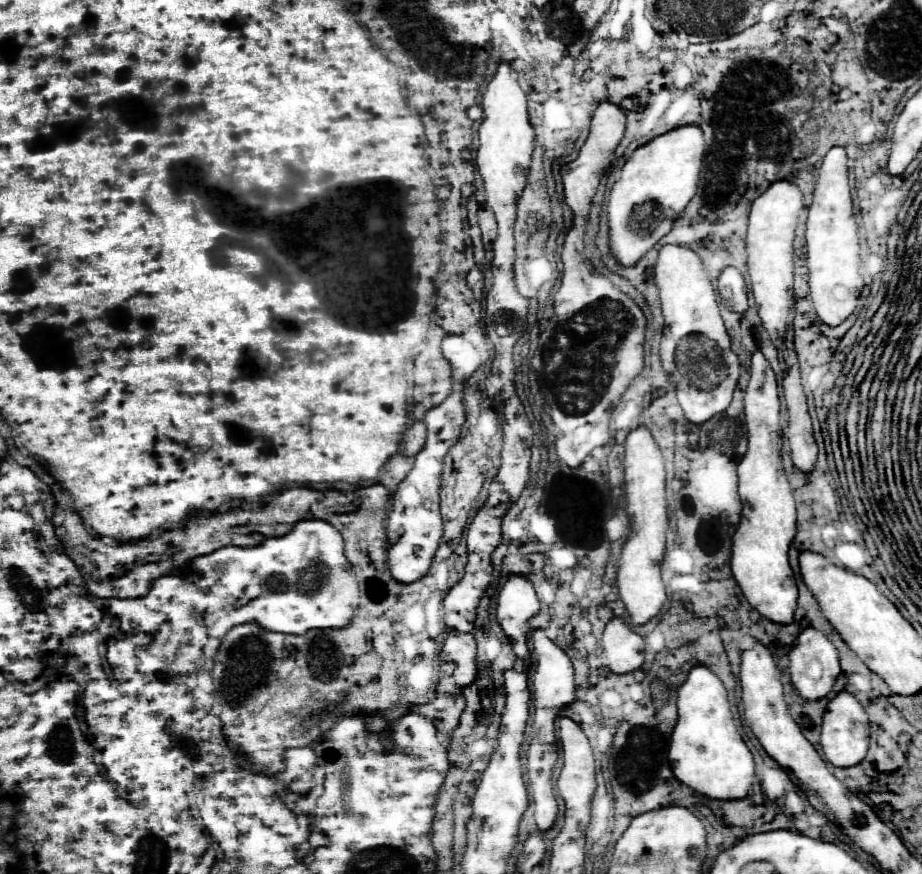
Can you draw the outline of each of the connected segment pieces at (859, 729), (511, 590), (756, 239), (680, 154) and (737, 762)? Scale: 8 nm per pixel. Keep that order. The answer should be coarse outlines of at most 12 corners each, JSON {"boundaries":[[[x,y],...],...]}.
{"boundaries":[[[842,691],[828,703],[820,745],[836,767],[870,749],[866,711]],[[510,573],[496,619],[524,661],[526,621],[540,611],[532,583]],[[770,185],[750,211],[746,255],[770,327],[794,317],[802,193]],[[702,129],[638,147],[608,199],[608,241],[634,267],[696,193]],[[704,665],[678,689],[668,757],[710,799],[744,799],[752,753]]]}

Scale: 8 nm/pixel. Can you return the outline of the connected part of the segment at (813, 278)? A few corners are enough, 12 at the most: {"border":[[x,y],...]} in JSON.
{"border":[[844,147],[822,161],[806,221],[820,321],[852,315],[864,287]]}

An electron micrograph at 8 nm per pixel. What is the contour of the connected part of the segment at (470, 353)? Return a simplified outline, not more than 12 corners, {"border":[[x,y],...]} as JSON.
{"border":[[460,335],[442,339],[454,381],[468,379],[480,365],[478,351]]}

